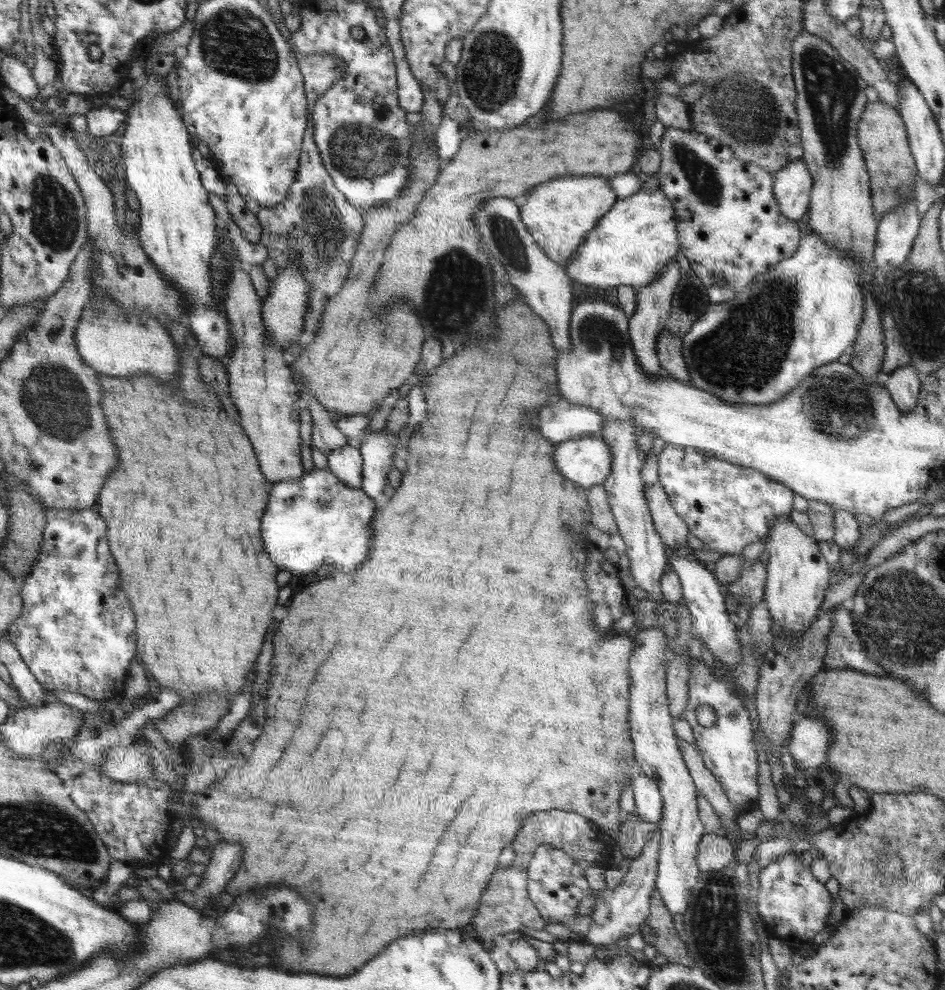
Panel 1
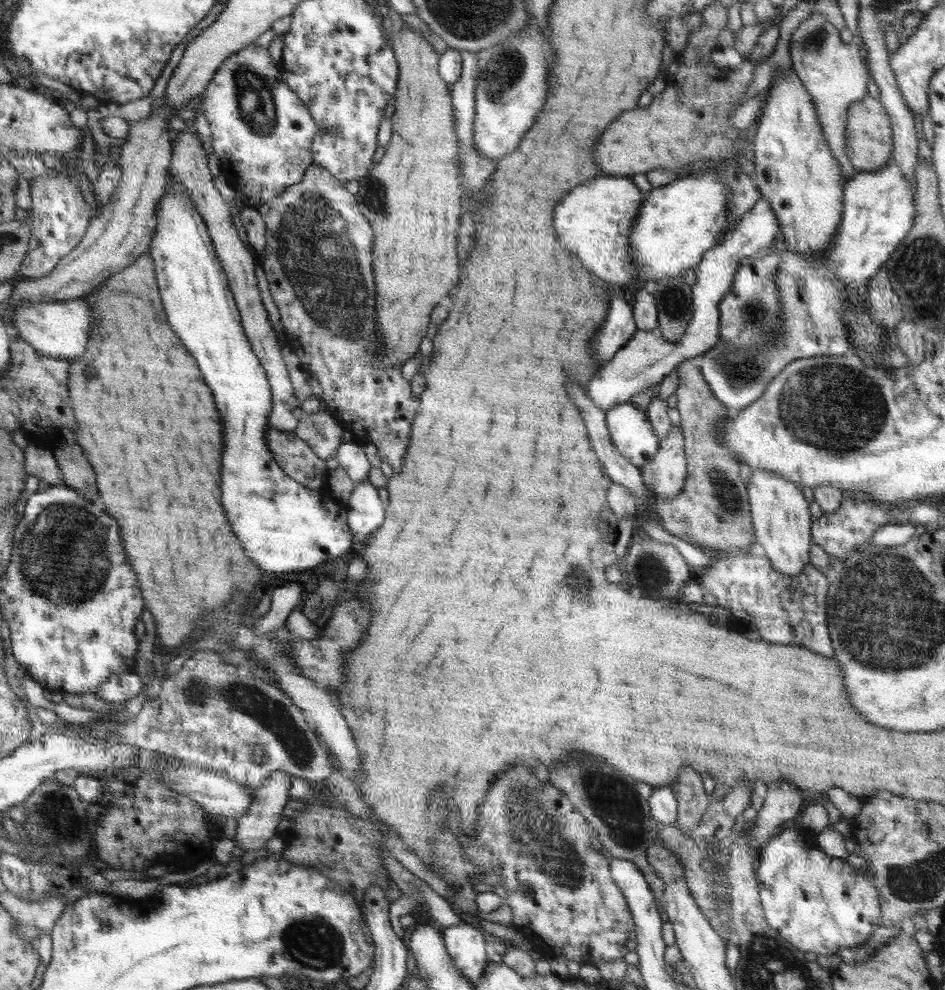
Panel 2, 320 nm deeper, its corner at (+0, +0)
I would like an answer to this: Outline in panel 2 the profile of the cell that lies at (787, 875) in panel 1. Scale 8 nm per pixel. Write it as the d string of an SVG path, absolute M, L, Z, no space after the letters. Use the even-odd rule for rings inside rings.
M800 826L786 828L780 834L769 839L767 844L758 850L759 858L756 865L756 878L757 878L757 891L759 892L759 899L765 914L767 923L778 933L782 935L790 944L793 944L798 950L803 953L815 952L816 954L822 954L822 956L832 956L832 954L838 954L840 948L852 948L859 944L862 944L872 936L872 933L880 925L880 901L879 894L876 888L874 888L873 881L870 881L866 876L862 868L852 868L846 859L831 857L825 852L822 852L817 845L817 839L814 835L808 833Z

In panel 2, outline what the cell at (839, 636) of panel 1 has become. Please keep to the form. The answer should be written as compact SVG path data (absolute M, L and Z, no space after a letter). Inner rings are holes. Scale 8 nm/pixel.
M760 552L748 556L733 554L721 556L712 568L698 577L703 590L718 599L718 607L729 611L735 620L753 623L763 632L760 641L796 645L833 658L826 611L830 578L815 570L810 563L800 576L784 578Z

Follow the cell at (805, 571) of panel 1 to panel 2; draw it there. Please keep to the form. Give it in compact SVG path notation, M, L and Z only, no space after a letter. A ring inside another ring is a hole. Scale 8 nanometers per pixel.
M751 469L747 485L747 499L749 500L758 551L767 558L770 566L780 576L784 576L784 578L800 576L810 563L810 550L813 542L811 537L812 515L809 503L802 493L802 488L797 487L777 472L770 472L766 469Z

